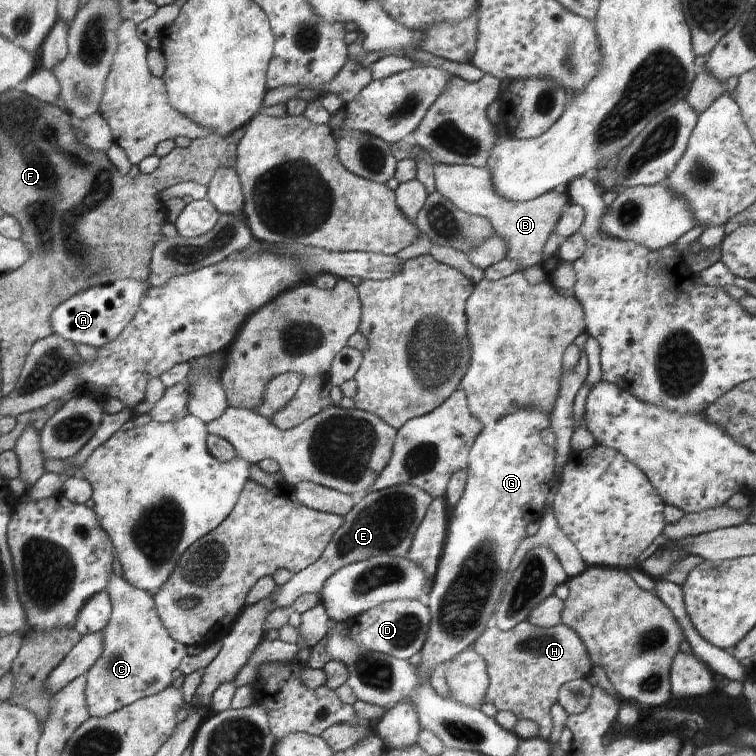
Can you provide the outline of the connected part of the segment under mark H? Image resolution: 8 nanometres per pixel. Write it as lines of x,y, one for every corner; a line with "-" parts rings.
524,620
507,632
491,624
471,648
487,661
490,684
485,701
497,711
509,710
518,719
533,721
537,736
544,741
552,734
554,724
550,709
558,700
559,689
575,679
587,680
593,668
584,640
563,623
538,627

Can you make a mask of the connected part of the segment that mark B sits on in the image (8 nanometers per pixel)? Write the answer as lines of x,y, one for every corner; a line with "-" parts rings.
419,149
417,157
433,166
435,186
454,207
490,222
494,232
507,242
507,258
518,262
519,270
542,264
543,248
571,203
570,196
564,188
549,191
530,201
512,201
497,191
493,183
493,174
487,167
438,165
431,160
430,152
423,149

